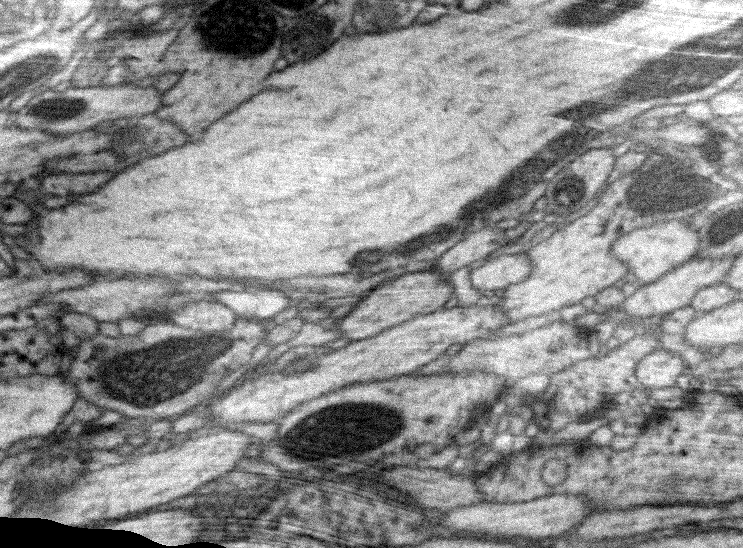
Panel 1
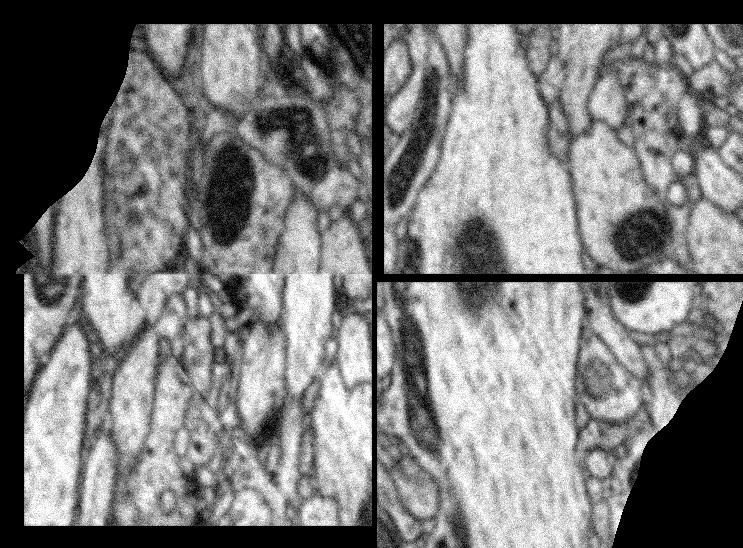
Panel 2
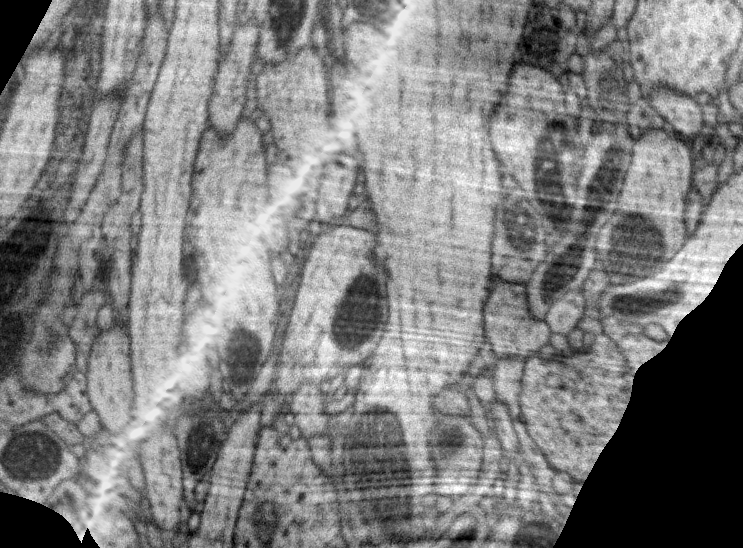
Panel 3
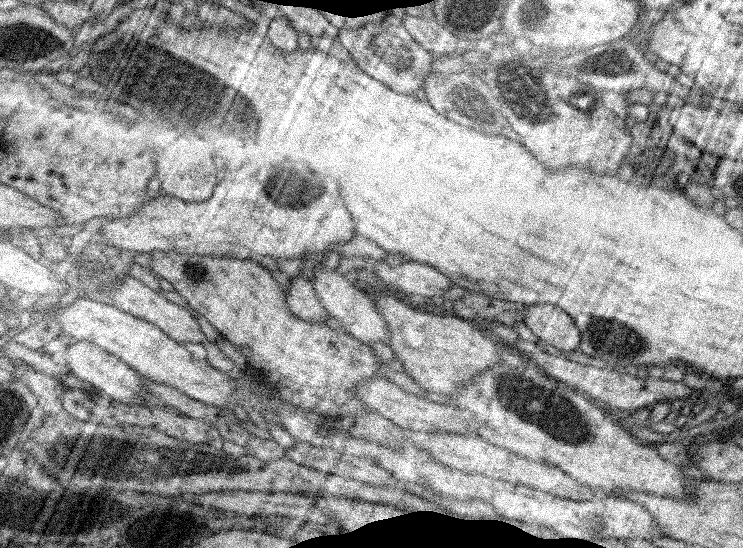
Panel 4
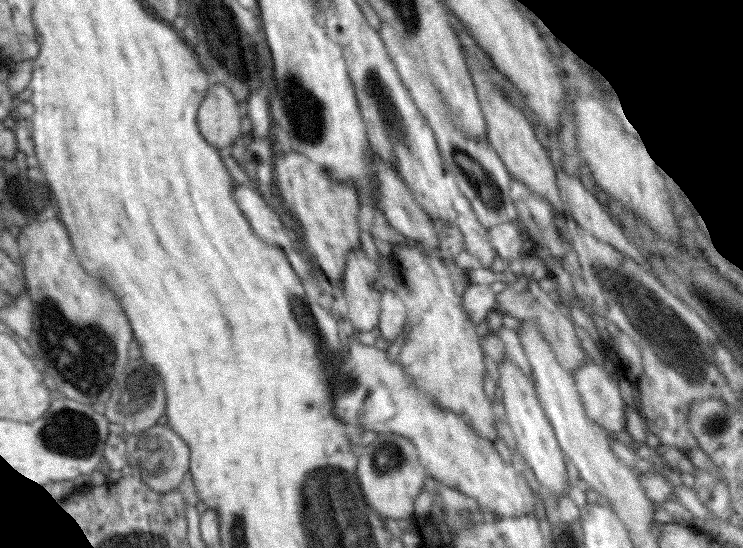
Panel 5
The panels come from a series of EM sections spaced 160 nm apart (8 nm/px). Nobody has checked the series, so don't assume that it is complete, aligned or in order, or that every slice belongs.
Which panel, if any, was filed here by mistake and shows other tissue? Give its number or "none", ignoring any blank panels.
none

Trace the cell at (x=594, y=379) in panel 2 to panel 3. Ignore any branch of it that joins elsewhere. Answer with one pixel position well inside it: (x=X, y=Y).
(x=513, y=332)

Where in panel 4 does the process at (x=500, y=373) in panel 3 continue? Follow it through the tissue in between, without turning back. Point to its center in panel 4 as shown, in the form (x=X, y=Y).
(x=303, y=19)

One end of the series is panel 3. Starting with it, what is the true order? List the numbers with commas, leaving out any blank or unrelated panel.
3, 4, 5, 1, 2

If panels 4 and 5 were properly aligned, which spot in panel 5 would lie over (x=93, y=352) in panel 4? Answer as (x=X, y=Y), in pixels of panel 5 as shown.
(x=594, y=394)

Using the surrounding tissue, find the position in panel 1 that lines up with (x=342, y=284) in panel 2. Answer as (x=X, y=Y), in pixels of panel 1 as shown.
(x=467, y=293)

